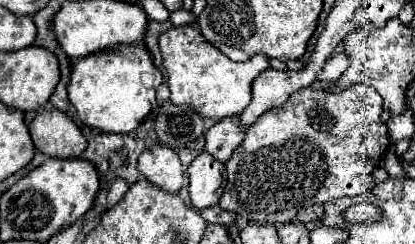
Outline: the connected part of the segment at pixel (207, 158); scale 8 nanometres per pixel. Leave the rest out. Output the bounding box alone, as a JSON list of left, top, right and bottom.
[189,151,225,209]

